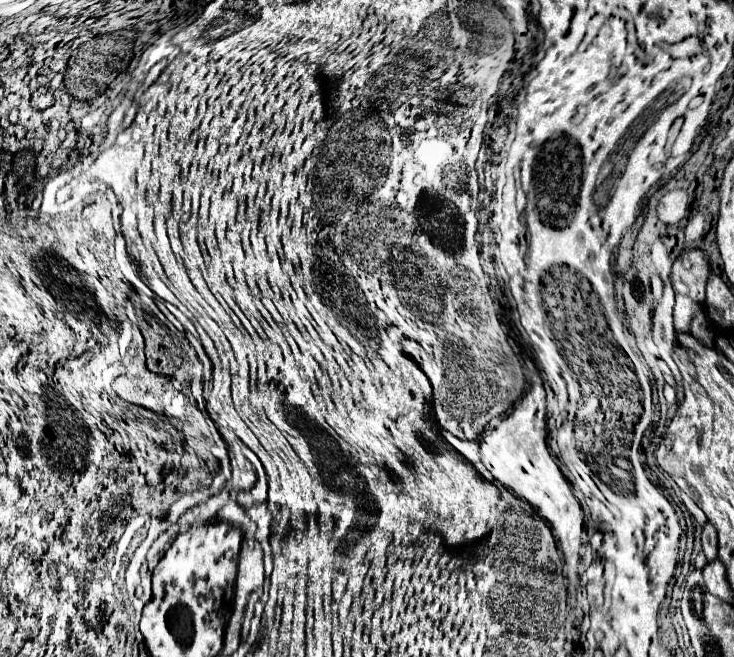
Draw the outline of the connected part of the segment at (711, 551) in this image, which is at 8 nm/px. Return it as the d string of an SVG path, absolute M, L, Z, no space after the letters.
M706 523L706 525L704 525L704 529L702 529L702 551L704 551L704 555L706 555L706 559L708 559L708 561L716 559L716 555L718 555L716 529L714 529L710 523Z

